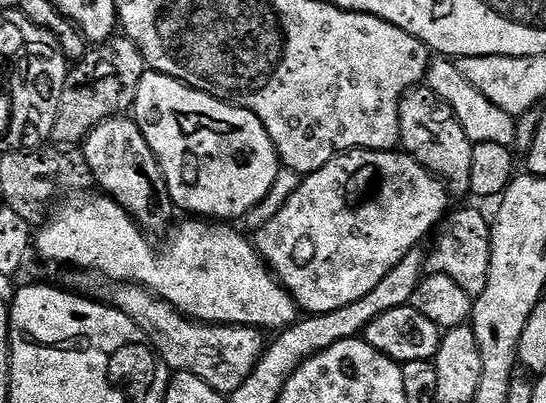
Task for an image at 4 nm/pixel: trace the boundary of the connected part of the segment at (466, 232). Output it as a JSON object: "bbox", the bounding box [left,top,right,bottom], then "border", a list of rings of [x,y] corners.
{"bbox":[427,208,491,298],"border":[[[461,208],[455,212],[452,213],[453,221],[451,216],[448,223],[436,233],[437,241],[433,249],[427,252],[427,268],[432,274],[443,274],[459,282],[469,296],[476,298],[483,294],[483,286],[487,286],[487,274],[491,270],[491,220],[477,208]]]}

